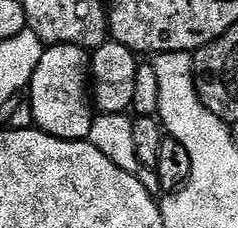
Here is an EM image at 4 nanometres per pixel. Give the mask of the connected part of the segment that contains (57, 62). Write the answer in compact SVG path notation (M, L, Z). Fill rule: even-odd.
M54 44L46 47L39 66L35 66L27 97L33 111L32 123L42 132L64 140L88 140L95 109L91 103L89 79L90 53L74 44Z

